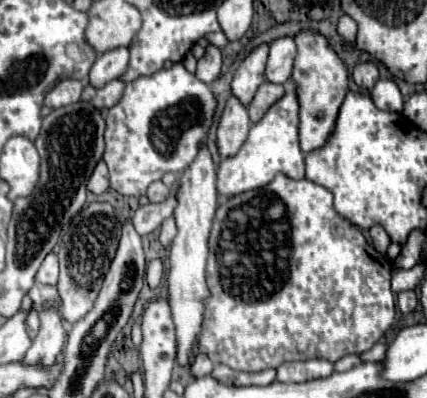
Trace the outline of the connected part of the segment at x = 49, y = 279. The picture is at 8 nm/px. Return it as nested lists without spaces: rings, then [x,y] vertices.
[[[49,253],[37,271],[37,281],[45,285],[55,285],[59,277],[59,261],[55,253]]]

